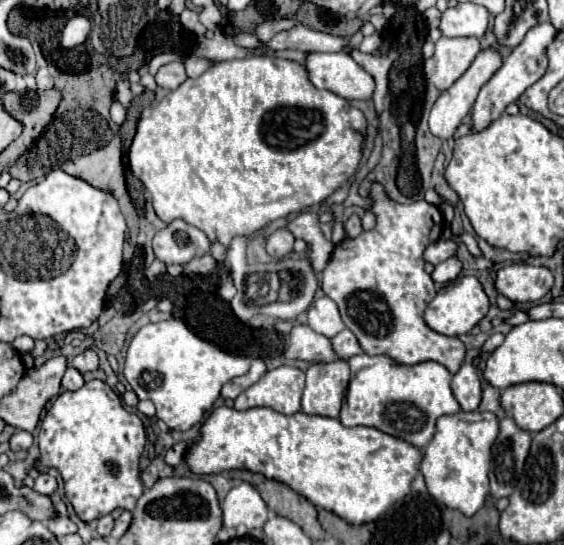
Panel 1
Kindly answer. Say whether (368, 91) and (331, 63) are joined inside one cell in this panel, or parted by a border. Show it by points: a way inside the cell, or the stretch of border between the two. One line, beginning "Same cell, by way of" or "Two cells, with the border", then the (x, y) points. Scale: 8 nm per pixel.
Same cell, by way of (357, 80)

